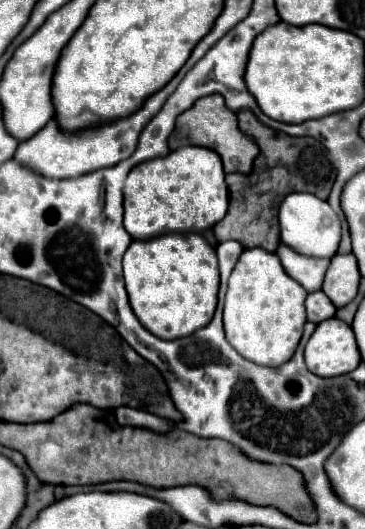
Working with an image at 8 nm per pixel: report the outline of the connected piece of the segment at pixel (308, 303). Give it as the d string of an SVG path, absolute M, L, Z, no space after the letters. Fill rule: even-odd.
M315 291L315 293L309 293L307 299L305 299L305 307L307 307L307 321L311 323L321 323L329 317L335 315L335 307L331 303L331 299L323 293L323 291Z

